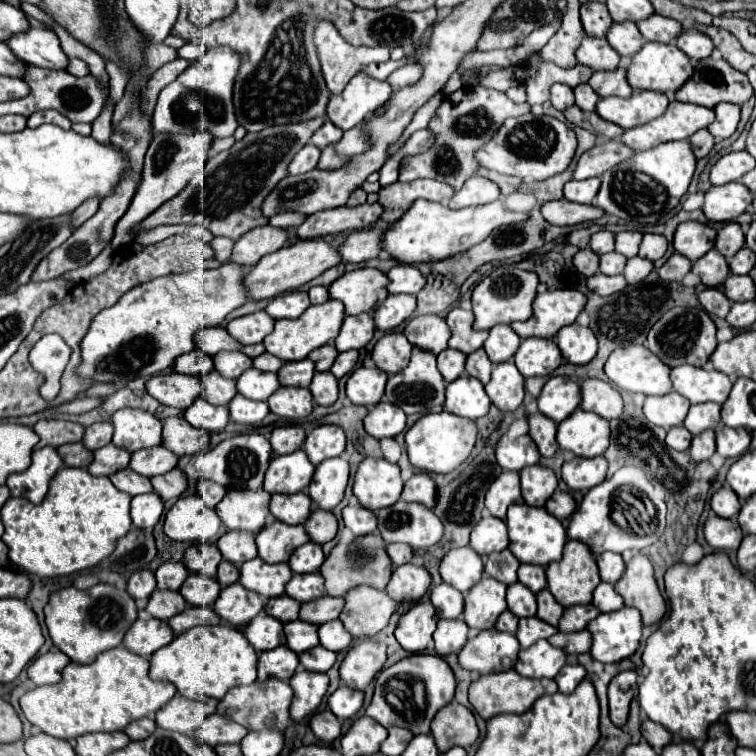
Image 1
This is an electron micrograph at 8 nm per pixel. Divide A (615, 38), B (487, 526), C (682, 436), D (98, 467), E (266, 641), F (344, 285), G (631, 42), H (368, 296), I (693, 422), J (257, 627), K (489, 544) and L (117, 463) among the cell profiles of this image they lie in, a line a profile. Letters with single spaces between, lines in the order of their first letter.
A G
B K
C
D L
E J
F H
I

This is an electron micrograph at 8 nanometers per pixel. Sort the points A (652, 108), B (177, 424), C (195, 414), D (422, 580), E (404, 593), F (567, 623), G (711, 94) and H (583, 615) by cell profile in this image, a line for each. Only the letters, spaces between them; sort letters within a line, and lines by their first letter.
A
B
C
D E
F H
G

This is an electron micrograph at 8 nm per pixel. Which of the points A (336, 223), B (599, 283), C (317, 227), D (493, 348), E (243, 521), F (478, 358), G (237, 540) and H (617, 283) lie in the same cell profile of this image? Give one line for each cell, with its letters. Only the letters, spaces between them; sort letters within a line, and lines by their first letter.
A C
B H
D
E
F
G

